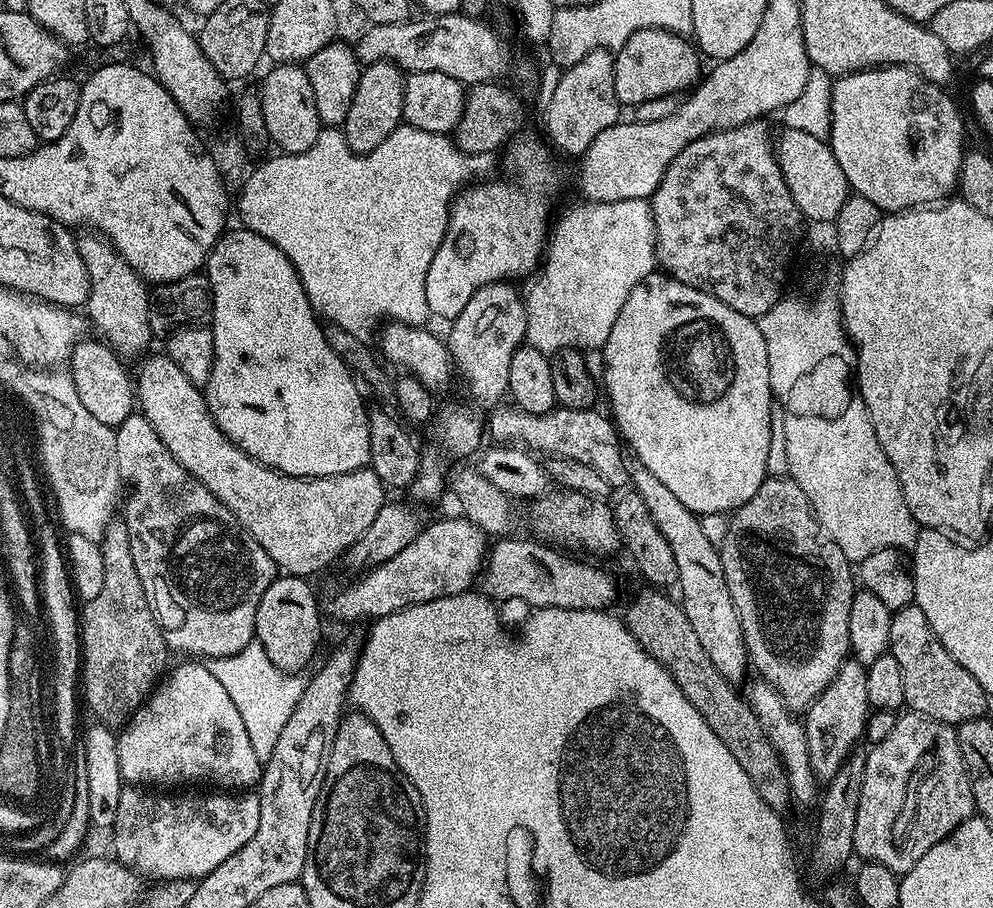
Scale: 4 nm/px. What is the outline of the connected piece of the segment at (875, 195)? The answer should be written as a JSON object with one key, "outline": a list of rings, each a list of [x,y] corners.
{"outline":[[[885,66],[883,68],[866,68],[862,72],[850,72],[841,76],[832,86],[832,131],[830,143],[834,158],[842,166],[842,172],[848,179],[848,187],[853,193],[862,198],[870,198],[881,213],[891,214],[903,212],[909,208],[932,206],[945,198],[951,197],[957,191],[960,183],[960,164],[964,160],[966,145],[964,145],[964,124],[960,121],[960,112],[956,104],[944,93],[945,89],[938,84],[932,84],[924,76],[919,76],[913,68],[903,66]]]}

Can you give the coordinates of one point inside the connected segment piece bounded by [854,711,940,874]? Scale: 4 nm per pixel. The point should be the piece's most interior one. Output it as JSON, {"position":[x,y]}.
{"position":[885,769]}

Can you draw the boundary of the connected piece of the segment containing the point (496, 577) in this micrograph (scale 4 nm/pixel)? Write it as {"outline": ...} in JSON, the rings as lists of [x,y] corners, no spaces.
{"outline":[[[512,538],[497,539],[487,553],[482,569],[483,595],[496,602],[522,598],[532,610],[598,612],[611,606],[616,596],[616,584],[610,573],[580,560],[570,560],[536,540],[508,539]]]}

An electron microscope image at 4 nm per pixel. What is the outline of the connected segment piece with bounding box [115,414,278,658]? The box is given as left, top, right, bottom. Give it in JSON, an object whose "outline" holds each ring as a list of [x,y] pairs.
{"outline":[[[133,414],[123,420],[115,429],[117,438],[117,460],[120,467],[120,475],[126,481],[126,484],[132,487],[132,493],[128,496],[128,505],[124,508],[122,519],[126,530],[130,534],[130,550],[134,554],[134,570],[138,570],[138,578],[140,579],[140,589],[146,594],[146,602],[150,606],[150,610],[154,614],[156,624],[161,632],[164,633],[164,643],[169,649],[172,648],[176,652],[189,652],[189,657],[204,658],[200,656],[208,656],[207,658],[219,658],[222,656],[234,656],[238,650],[242,650],[251,641],[256,634],[256,611],[258,610],[258,602],[262,598],[262,594],[266,590],[266,586],[270,586],[270,582],[275,580],[278,575],[276,563],[270,558],[270,554],[266,554],[266,550],[262,550],[262,546],[258,546],[258,542],[251,534],[246,532],[234,518],[234,514],[216,497],[210,494],[210,490],[206,490],[206,486],[202,482],[198,482],[190,475],[189,472],[178,463],[170,454],[170,450],[166,450],[166,446],[158,438],[158,434],[154,430],[154,426],[150,426],[150,422],[143,414]]]}

